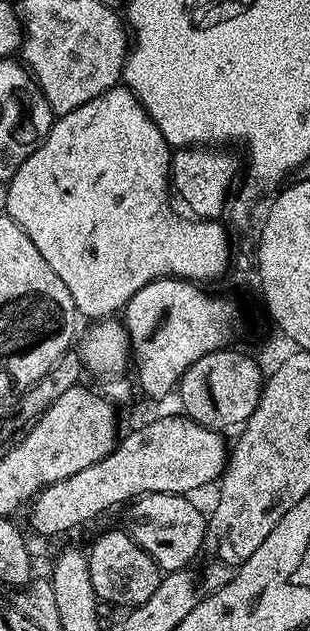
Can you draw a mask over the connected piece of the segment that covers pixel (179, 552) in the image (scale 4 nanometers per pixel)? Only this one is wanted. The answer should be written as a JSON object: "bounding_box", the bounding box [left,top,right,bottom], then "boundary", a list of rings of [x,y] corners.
{"bounding_box":[125,493,207,573],"boundary":[[[149,493],[140,495],[126,504],[127,524],[125,530],[153,561],[160,572],[168,573],[184,570],[187,562],[202,549],[207,539],[207,519],[193,504],[187,495],[169,493]]]}

